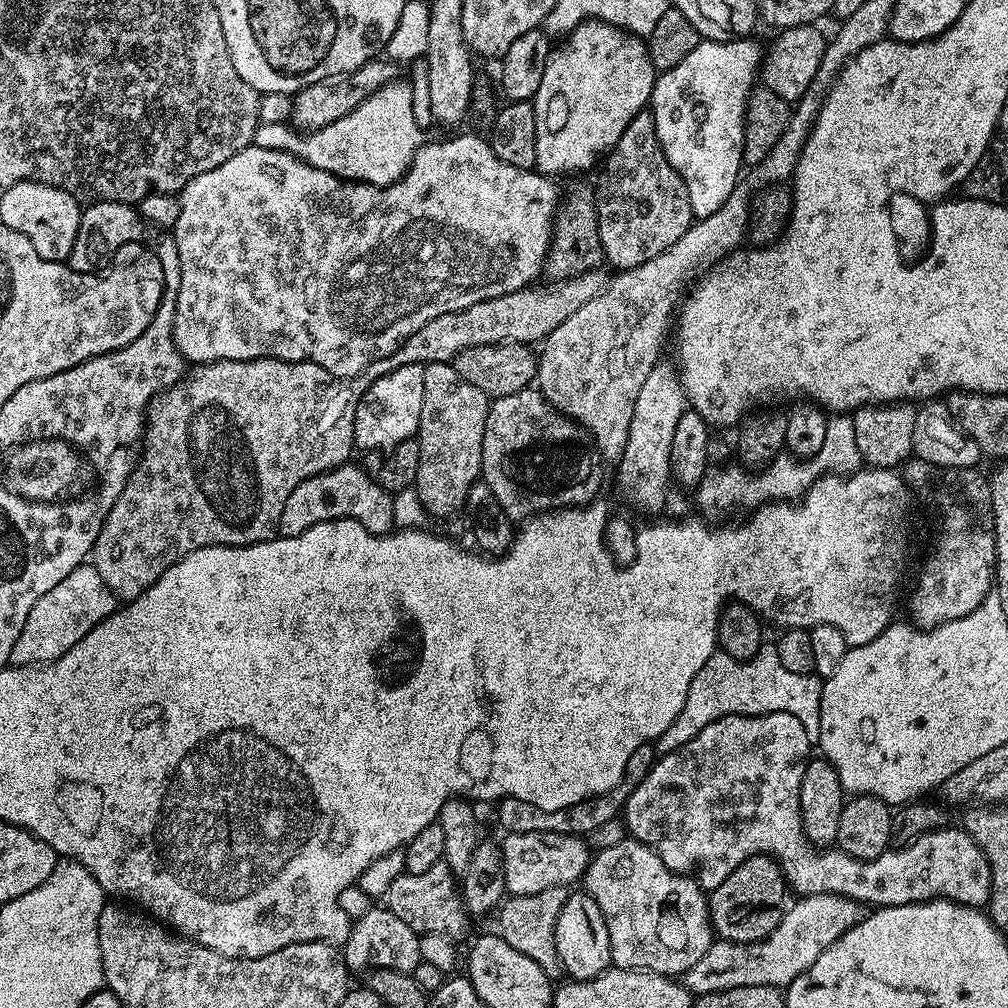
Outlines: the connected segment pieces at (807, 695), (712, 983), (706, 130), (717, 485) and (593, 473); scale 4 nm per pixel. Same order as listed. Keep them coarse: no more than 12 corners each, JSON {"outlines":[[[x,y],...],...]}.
{"outlines":[[[717,650],[682,714],[654,741],[673,752],[727,716],[789,712],[820,743],[821,677]],[[799,897],[765,940],[717,939],[682,974],[693,997],[783,989],[862,906]],[[705,40],[650,111],[696,220],[730,198],[762,48]],[[851,415],[822,450],[759,470],[709,467],[694,496],[716,512],[799,501],[820,477],[859,472]],[[535,387],[488,405],[480,474],[513,522],[601,495],[592,436]]]}

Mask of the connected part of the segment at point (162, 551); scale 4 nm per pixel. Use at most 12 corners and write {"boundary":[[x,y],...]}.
{"boundary":[[600,270],[442,314],[359,376],[216,360],[149,404],[92,567],[135,600],[277,535],[407,364],[532,346]]}

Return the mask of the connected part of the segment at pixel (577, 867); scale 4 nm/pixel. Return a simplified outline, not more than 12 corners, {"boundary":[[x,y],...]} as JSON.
{"boundary":[[510,832],[504,887],[529,896],[583,881],[589,841]]}

